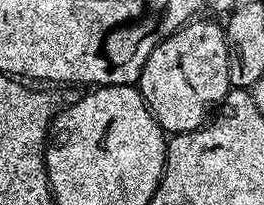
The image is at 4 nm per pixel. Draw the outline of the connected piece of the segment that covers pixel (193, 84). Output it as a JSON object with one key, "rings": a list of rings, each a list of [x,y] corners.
{"rings":[[[202,16],[181,26],[175,34],[152,48],[152,56],[148,56],[136,85],[152,116],[167,135],[198,129],[232,88],[223,23]]]}

